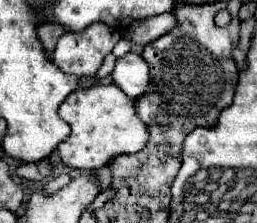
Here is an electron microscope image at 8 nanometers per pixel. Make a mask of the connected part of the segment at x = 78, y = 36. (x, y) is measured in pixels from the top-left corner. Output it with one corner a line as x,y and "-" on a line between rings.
94,23
82,33
64,33
52,53
52,61
60,71
76,75
78,79
94,77
102,59
114,49
118,39
118,31

